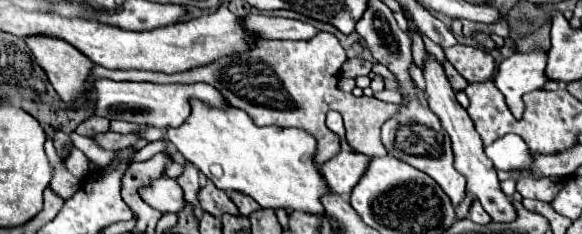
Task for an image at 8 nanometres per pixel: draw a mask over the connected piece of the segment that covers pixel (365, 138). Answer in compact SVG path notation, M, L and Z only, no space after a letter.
M320 32L310 40L258 40L256 46L232 58L222 58L214 64L200 66L196 70L180 72L180 74L162 74L162 72L122 72L110 70L112 80L148 80L158 84L168 82L206 82L222 92L222 96L236 108L244 110L254 124L258 126L282 126L282 128L300 128L312 134L318 142L316 162L322 164L340 150L340 138L326 128L326 112L336 110L344 118L346 140L352 150L368 156L386 156L386 148L380 140L382 122L390 120L400 104L382 102L378 98L356 98L354 94L346 94L338 90L338 74L342 64L346 62L346 50L340 40L330 32Z

